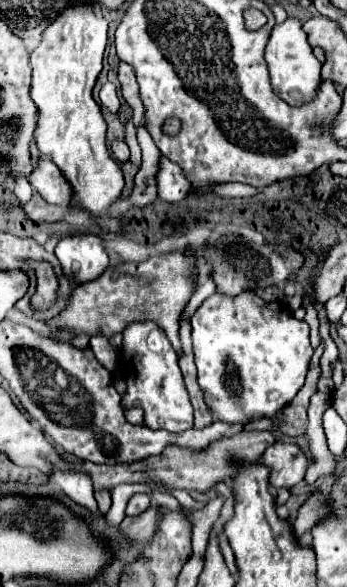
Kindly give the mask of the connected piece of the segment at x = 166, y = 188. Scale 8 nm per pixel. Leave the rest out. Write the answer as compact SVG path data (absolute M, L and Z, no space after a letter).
M159 157L159 169L157 169L157 175L155 175L155 181L157 181L157 193L159 193L159 199L163 201L169 201L169 203L177 203L177 201L183 201L189 191L191 191L191 185L189 181L183 177L183 171L179 165L171 163L167 157Z

